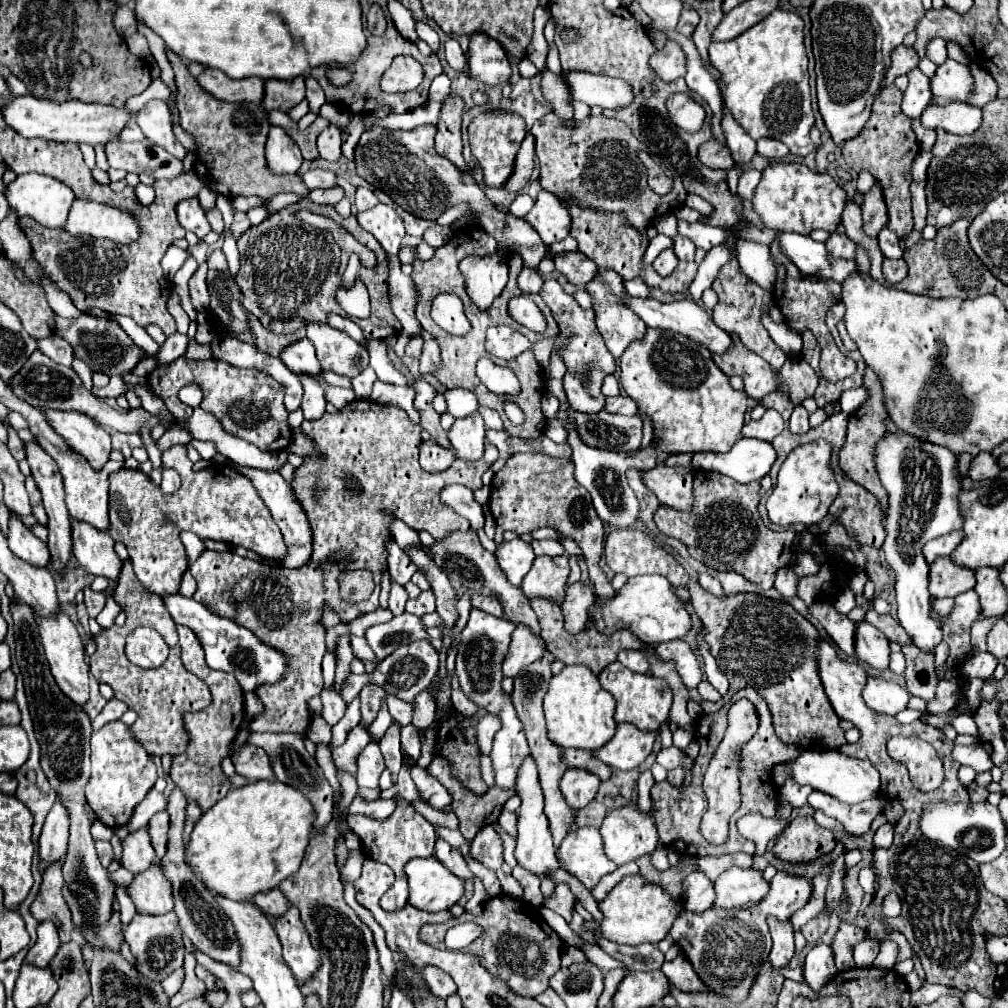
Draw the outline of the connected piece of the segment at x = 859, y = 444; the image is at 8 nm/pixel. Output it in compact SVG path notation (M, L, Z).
M866 368L864 386L870 390L870 398L866 400L866 404L862 408L858 408L856 412L852 412L850 418L848 418L848 436L846 436L844 446L838 452L838 464L840 464L842 472L848 478L852 478L854 482L860 482L860 486L864 486L866 490L870 490L882 502L882 508L886 508L888 496L886 496L886 490L880 486L880 480L878 480L878 474L874 470L872 458L874 458L874 444L886 434L884 418L888 416L888 412L886 412L886 406L884 406L884 392L882 392L880 380L876 378L874 370L870 370L870 368Z

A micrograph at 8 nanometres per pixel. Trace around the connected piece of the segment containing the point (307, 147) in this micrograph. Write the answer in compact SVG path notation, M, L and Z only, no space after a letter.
M318 116L318 118L314 120L314 124L312 124L308 130L300 132L295 128L288 130L287 133L288 136L300 146L302 156L304 156L306 160L312 160L312 158L318 156L318 150L316 150L316 138L318 138L318 134L320 134L324 128L328 128L328 126L330 126L330 120Z

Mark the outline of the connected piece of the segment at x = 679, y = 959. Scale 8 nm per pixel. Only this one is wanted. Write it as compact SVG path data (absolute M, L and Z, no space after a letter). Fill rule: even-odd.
M678 954L672 962L664 962L662 972L668 976L672 986L676 986L684 992L708 990L708 986L704 986L704 982L700 982L698 974L692 970L692 964L688 962L688 958L684 958L684 954Z

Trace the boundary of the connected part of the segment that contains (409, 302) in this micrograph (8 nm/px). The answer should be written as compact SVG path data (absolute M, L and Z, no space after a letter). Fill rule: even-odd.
M388 256L390 260L390 302L392 302L392 312L402 324L402 334L398 336L398 342L393 347L393 351L399 358L405 355L406 344L412 340L412 336L420 336L422 326L416 320L416 284L412 282L410 276L402 274L400 270L400 260L398 256Z

